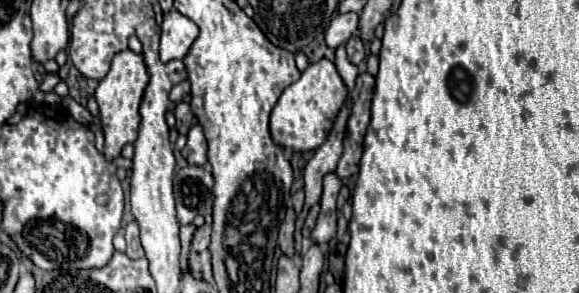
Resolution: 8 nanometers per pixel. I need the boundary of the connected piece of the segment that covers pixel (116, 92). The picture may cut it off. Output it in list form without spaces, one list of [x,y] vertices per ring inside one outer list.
[[[132,50],[118,52],[112,60],[110,72],[98,82],[96,88],[96,102],[100,106],[100,120],[102,120],[102,130],[104,130],[104,156],[108,160],[120,156],[120,150],[124,144],[134,142],[138,138],[138,128],[140,128],[140,104],[142,104],[142,94],[150,82],[148,66],[144,62],[142,54],[136,54]]]

